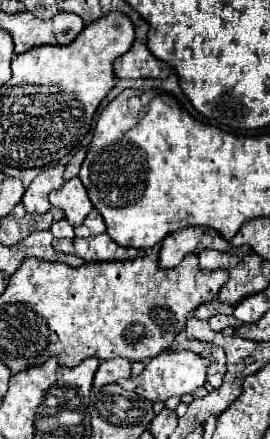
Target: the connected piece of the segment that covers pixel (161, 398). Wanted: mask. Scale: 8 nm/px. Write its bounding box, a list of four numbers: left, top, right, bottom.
[120,350,208,402]

